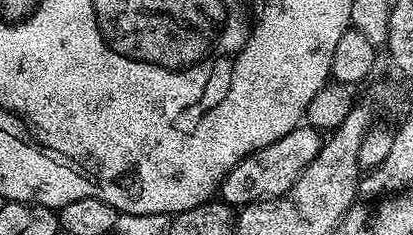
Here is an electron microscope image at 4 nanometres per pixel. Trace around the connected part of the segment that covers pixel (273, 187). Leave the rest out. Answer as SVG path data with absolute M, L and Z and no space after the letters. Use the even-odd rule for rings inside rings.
M298 126L291 130L291 134L283 134L279 142L271 142L271 146L255 150L223 177L219 189L220 199L230 206L244 206L257 200L282 196L296 182L299 174L303 174L303 170L307 170L307 166L315 162L315 154L319 154L322 143L322 133L308 126Z

